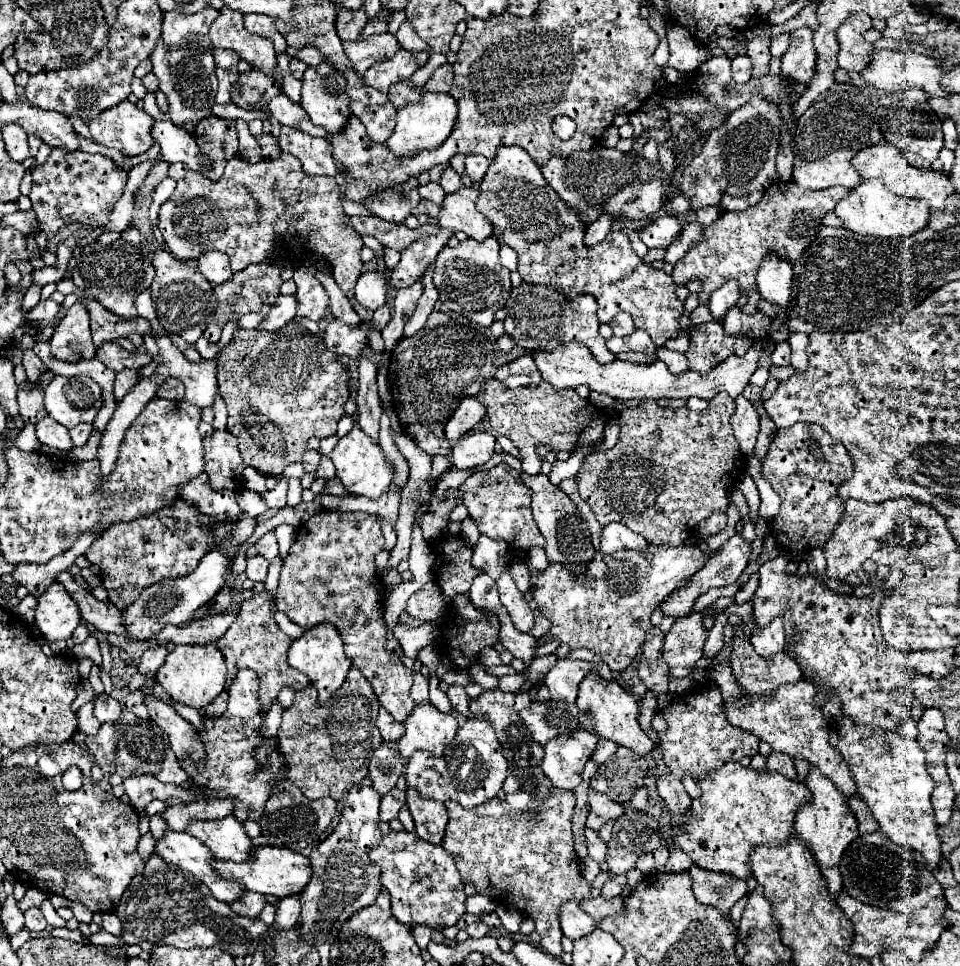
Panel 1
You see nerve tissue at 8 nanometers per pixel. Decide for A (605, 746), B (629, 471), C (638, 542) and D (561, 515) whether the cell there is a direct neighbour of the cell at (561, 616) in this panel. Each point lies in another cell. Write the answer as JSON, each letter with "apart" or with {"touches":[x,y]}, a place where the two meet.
{"A":"apart","B":{"touches":[664,544]},"C":{"touches":[624,549]},"D":{"touches":[571,570]}}

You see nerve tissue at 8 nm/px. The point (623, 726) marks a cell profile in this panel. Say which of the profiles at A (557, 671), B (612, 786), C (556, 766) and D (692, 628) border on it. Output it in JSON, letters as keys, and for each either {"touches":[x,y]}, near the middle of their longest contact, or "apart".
{"A":{"touches":[585,676]},"B":{"touches":[631,750]},"C":{"touches":[590,730]},"D":"apart"}

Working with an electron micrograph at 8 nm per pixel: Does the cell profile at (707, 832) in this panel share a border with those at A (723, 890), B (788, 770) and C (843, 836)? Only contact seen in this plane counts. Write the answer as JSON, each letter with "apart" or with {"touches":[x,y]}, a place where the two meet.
{"A":{"touches":[718,871]},"B":{"touches":[780,774]},"C":{"touches":[802,803]}}

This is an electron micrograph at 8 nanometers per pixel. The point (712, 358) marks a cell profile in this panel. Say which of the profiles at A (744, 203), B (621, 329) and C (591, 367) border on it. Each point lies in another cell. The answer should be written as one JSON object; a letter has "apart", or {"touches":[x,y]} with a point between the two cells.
{"A":"apart","B":"apart","C":{"touches":[712,367]}}

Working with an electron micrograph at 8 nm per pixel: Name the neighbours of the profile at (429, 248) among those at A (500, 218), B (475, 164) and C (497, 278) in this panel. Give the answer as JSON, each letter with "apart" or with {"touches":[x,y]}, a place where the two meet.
{"A":"apart","B":"apart","C":{"touches":[438,253]}}

